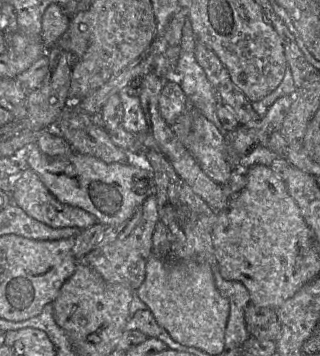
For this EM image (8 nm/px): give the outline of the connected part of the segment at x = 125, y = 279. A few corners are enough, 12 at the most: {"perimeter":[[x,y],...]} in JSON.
{"perimeter":[[153,193],[124,239],[95,247],[79,262],[136,291],[145,279],[158,220]]}

